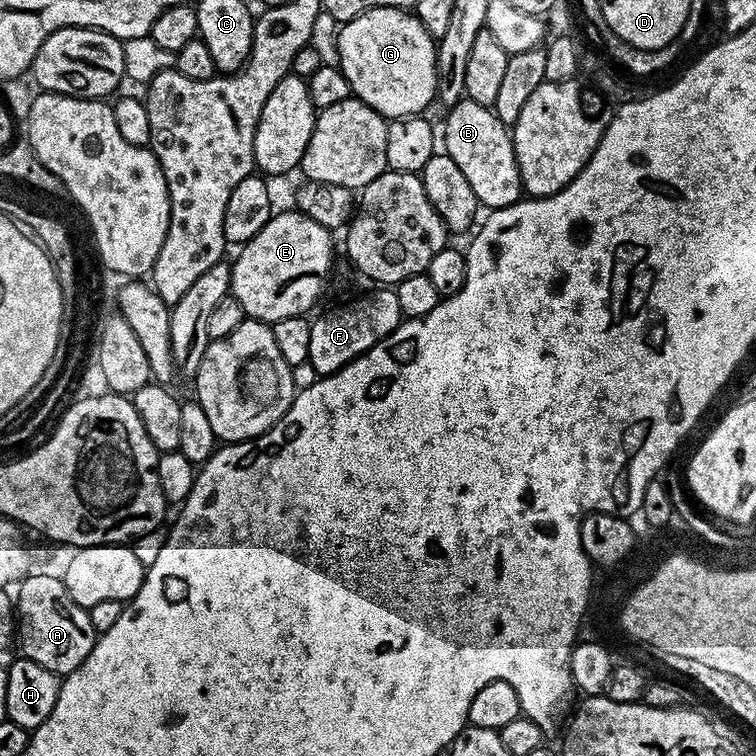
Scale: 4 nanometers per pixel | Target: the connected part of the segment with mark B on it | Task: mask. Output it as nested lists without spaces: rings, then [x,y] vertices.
[[[467,98],[447,109],[448,117],[442,128],[442,148],[454,163],[466,182],[474,189],[477,205],[485,209],[495,210],[505,208],[521,199],[520,171],[512,145],[512,133],[509,125],[503,124],[489,105],[479,104]]]

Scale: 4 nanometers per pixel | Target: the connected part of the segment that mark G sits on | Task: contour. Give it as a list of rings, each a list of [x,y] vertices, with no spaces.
[[[371,8],[352,20],[343,21],[336,33],[338,67],[350,82],[352,96],[373,108],[385,118],[418,116],[428,103],[436,100],[436,45],[437,41],[422,26],[411,11],[403,8]]]

